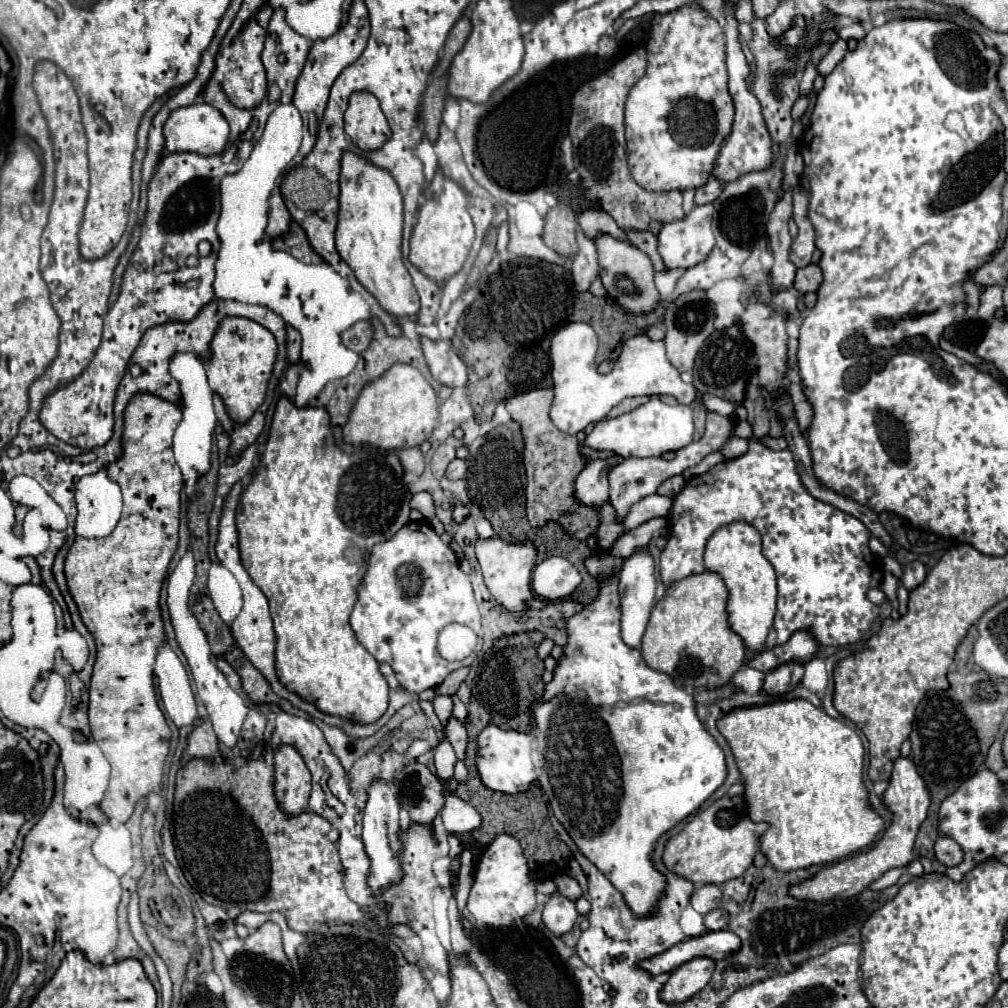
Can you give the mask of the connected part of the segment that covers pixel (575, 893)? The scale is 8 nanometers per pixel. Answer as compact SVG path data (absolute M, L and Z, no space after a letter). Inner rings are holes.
M558 875L558 877L554 879L554 883L556 883L556 887L558 887L558 893L564 895L564 897L568 897L568 899L572 899L572 901L576 901L576 899L582 895L578 881L572 879L572 877L568 877L568 875Z

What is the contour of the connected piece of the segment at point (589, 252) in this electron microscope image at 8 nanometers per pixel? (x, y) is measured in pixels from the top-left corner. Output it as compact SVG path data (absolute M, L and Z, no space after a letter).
M576 229L576 243L578 253L572 257L572 277L576 291L588 291L592 281L598 275L598 257L596 257L596 245L592 239L584 235L582 229Z

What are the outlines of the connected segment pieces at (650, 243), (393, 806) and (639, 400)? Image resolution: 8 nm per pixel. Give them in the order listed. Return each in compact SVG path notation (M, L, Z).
M626 229L626 237L628 237L630 243L634 243L640 251L644 251L652 259L656 271L666 269L664 263L662 263L662 259L660 259L660 255L658 255L658 251L656 251L656 235L654 233L650 233L650 231L638 231L638 229Z
M372 781L372 785L368 787L368 799L366 799L366 807L364 807L364 833L362 833L362 841L366 847L366 853L372 861L372 873L368 877L368 885L372 889L380 889L380 887L388 887L394 885L402 871L400 871L400 863L396 859L396 853L400 849L398 843L398 811L400 811L400 803L396 799L396 795L390 791L386 781Z
M634 397L634 399L624 399L620 405L616 405L610 414L609 418L616 417L616 415L620 415L620 413L628 413L628 411L632 411L632 409L636 409L638 405L642 405L644 401L648 401L646 397Z

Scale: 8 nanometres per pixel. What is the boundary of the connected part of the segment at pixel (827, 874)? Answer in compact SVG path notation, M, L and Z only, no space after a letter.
M904 757L896 759L890 783L882 795L882 801L884 801L886 809L892 813L892 823L884 831L882 839L876 841L876 845L870 847L868 851L856 853L856 855L842 859L838 863L832 863L832 865L826 865L810 879L804 879L800 883L790 885L788 893L792 893L792 897L800 897L800 901L848 899L848 897L854 897L856 893L862 893L870 883L880 879L888 869L908 865L914 859L912 847L914 847L916 833L918 833L922 821L926 819L928 805L930 805L930 793L926 791L926 785L910 759L904 759Z

